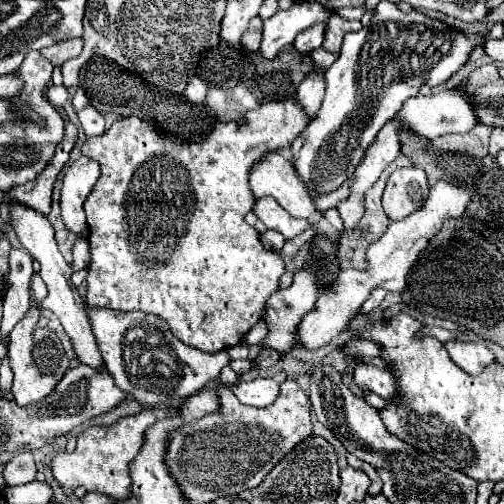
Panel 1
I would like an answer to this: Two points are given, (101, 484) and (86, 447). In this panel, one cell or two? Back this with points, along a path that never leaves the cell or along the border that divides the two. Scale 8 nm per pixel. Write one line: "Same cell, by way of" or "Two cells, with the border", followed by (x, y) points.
Same cell, by way of (94, 465)

